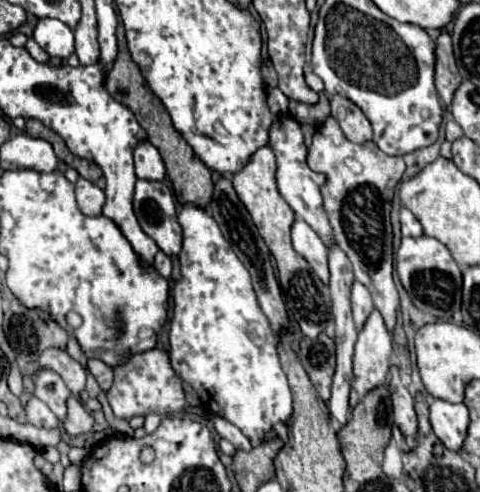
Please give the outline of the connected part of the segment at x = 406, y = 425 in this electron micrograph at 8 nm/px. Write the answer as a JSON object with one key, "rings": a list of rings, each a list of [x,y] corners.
{"rings":[[[390,367],[388,369],[390,375],[390,383],[388,383],[388,391],[390,391],[390,399],[392,399],[392,409],[394,409],[394,423],[400,427],[400,431],[406,437],[414,437],[416,435],[416,413],[414,413],[414,401],[408,393],[408,389],[400,383],[400,375],[398,375],[398,367]]]}

